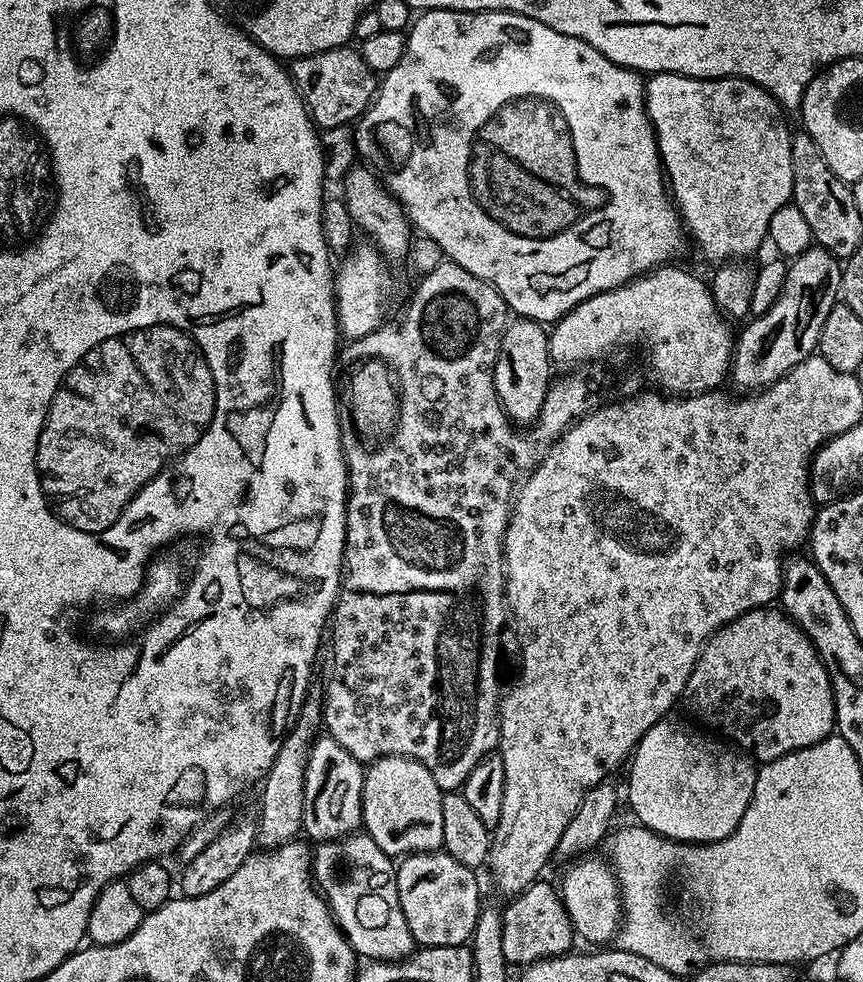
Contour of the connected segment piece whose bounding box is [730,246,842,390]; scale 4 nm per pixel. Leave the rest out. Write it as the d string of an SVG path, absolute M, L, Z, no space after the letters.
M819 246L807 248L788 264L786 286L782 286L778 302L766 314L749 319L735 337L730 380L740 387L737 389L769 388L819 349L822 322L838 303L841 271L841 261Z

